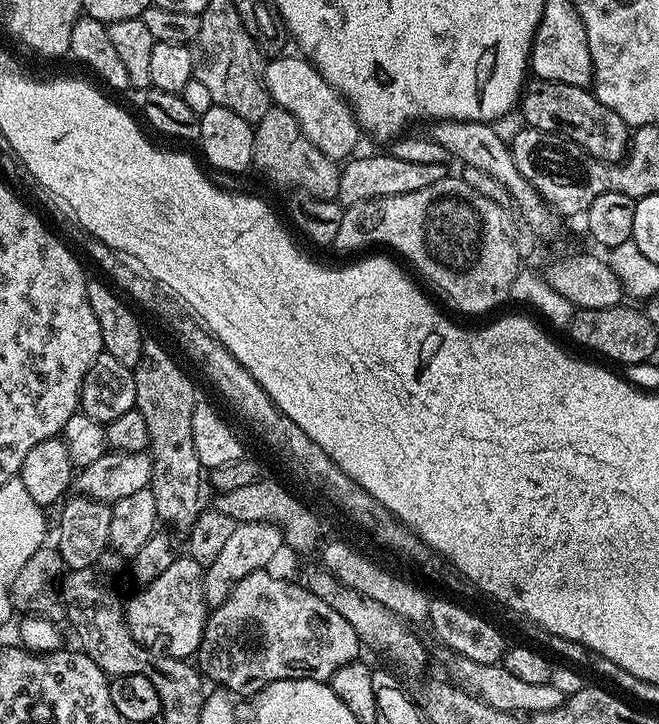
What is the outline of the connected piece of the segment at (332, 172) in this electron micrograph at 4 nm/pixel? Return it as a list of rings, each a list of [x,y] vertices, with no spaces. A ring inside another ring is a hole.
[[[273,106],[254,126],[254,154],[252,162],[255,171],[260,171],[268,180],[292,188],[297,193],[323,200],[336,200],[340,194],[341,165],[331,160],[298,126],[294,114]]]

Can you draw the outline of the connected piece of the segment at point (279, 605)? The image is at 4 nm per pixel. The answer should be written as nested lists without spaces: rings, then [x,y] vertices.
[[[261,570],[246,574],[246,578],[242,578],[242,582],[234,586],[234,590],[230,590],[226,602],[209,611],[195,659],[201,673],[211,683],[212,680],[216,683],[213,685],[237,694],[255,694],[270,682],[286,680],[289,677],[331,681],[334,670],[357,659],[360,652],[360,636],[354,626],[350,626],[350,622],[346,622],[346,618],[342,618],[342,614],[334,610],[334,606],[326,606],[322,598],[310,594],[310,590],[306,590],[298,582],[292,581],[291,584],[290,581],[275,576],[272,570]]]

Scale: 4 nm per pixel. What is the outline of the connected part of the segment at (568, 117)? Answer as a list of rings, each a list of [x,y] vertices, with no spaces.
[[[529,79],[524,85],[518,112],[524,115],[523,123],[527,127],[539,132],[555,132],[569,140],[573,140],[579,148],[588,152],[602,163],[618,164],[629,154],[630,125],[622,122],[622,118],[618,118],[618,114],[614,114],[614,110],[610,110],[610,106],[602,106],[602,102],[598,102],[595,91],[588,88],[559,84],[553,80]]]

